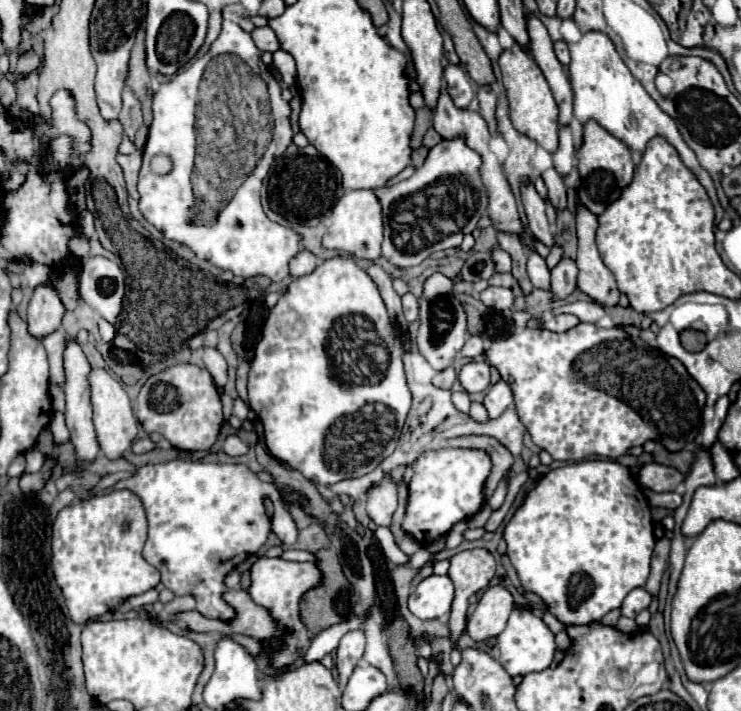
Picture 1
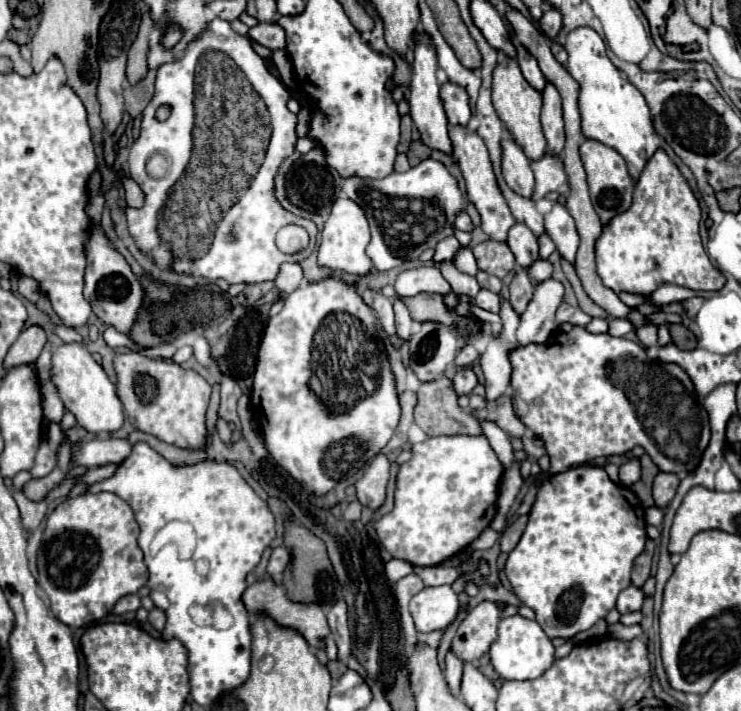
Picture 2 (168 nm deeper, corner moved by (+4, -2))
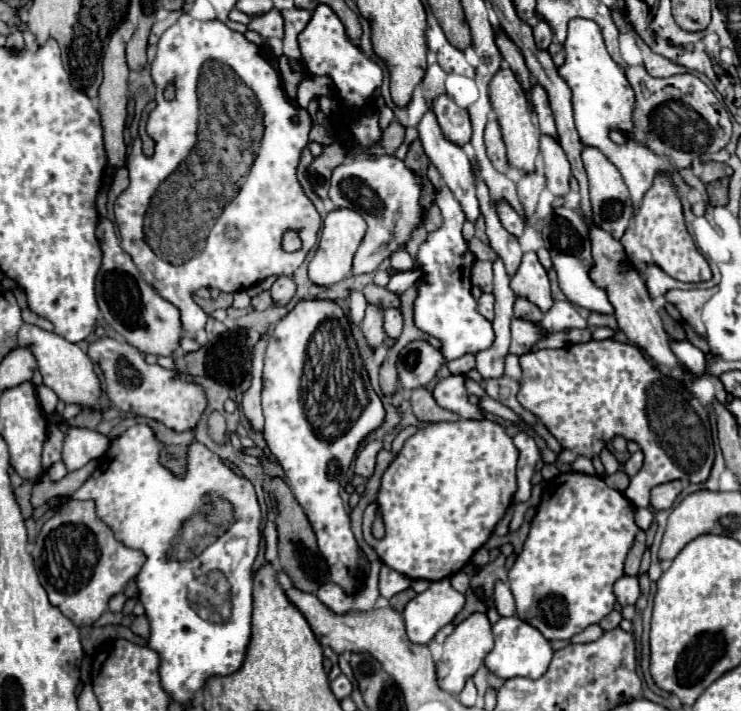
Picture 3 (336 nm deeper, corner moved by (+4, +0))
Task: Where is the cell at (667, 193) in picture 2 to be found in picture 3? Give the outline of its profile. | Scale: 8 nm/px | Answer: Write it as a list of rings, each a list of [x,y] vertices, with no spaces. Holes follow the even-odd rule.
[[[659,174],[653,186],[647,190],[641,202],[641,208],[633,216],[633,226],[625,232],[625,236],[621,238],[621,244],[625,246],[625,252],[629,254],[629,264],[633,264],[639,270],[645,264],[657,264],[669,276],[681,282],[703,282],[711,278],[707,260],[701,256],[693,238],[687,232],[679,196],[675,194],[675,188],[669,176],[665,174]]]

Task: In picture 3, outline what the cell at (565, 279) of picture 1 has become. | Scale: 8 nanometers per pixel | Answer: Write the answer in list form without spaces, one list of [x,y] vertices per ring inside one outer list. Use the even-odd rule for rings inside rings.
[[[513,320],[511,322],[511,346],[509,354],[527,354],[535,342],[541,340],[541,328],[537,324],[525,322],[525,320]]]

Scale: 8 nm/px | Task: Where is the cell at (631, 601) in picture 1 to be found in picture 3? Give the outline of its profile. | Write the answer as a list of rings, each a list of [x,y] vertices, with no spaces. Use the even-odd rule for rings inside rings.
[[[621,576],[615,586],[613,586],[615,598],[621,606],[629,606],[635,604],[639,598],[639,582],[635,576]]]

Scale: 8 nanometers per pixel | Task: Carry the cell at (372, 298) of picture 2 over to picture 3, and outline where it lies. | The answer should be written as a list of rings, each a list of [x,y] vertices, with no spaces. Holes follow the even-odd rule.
[[[369,304],[369,306],[367,306],[365,320],[363,320],[363,324],[361,324],[361,332],[363,332],[363,336],[367,338],[369,348],[373,348],[373,350],[379,348],[379,346],[383,344],[383,340],[385,340],[381,316],[383,316],[383,310],[379,310],[377,306]]]

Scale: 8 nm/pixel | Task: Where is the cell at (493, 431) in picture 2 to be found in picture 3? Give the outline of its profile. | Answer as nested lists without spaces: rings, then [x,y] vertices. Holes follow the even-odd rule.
[[[449,376],[445,380],[441,380],[435,390],[433,390],[433,398],[441,408],[447,408],[455,414],[459,414],[461,418],[475,418],[481,420],[481,408],[471,404],[467,398],[467,390],[465,390],[465,382],[463,376]]]

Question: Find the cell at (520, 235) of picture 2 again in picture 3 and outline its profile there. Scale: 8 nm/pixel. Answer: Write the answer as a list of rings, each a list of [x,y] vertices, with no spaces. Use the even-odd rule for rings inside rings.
[[[497,200],[495,202],[495,210],[497,210],[499,220],[501,220],[501,224],[503,224],[503,228],[507,232],[511,232],[515,236],[521,236],[523,234],[525,224],[523,224],[521,216],[517,212],[513,212],[513,208],[509,208],[509,204],[505,204],[505,200]]]

